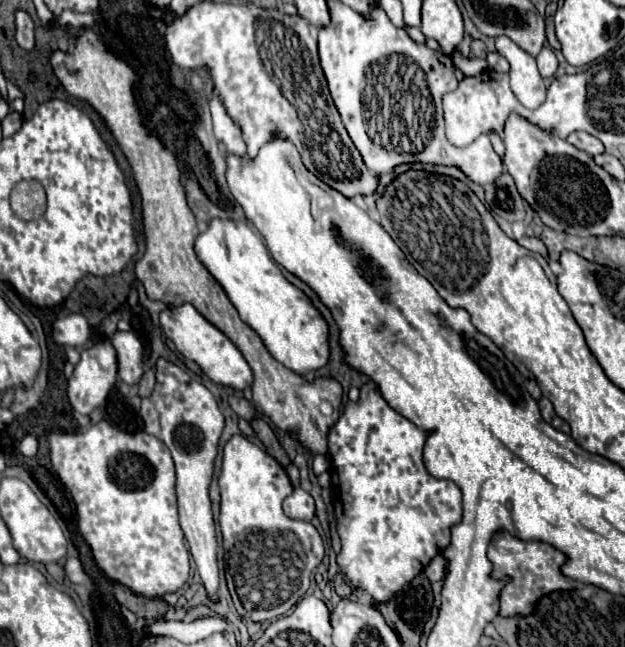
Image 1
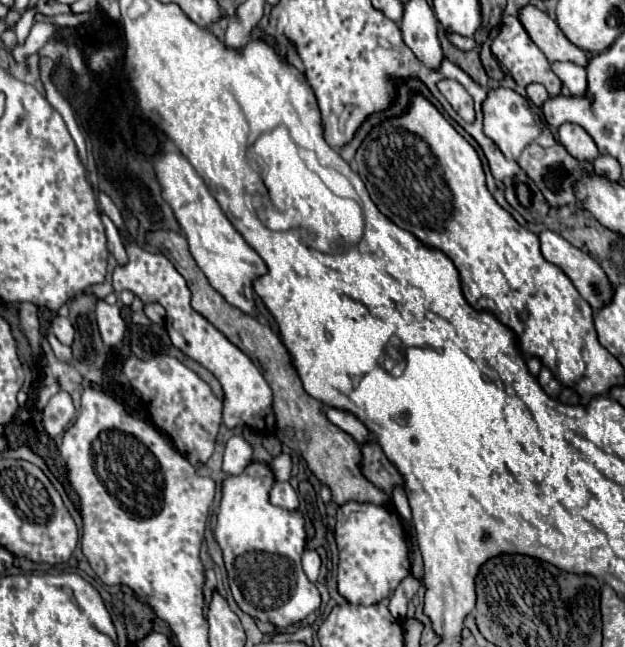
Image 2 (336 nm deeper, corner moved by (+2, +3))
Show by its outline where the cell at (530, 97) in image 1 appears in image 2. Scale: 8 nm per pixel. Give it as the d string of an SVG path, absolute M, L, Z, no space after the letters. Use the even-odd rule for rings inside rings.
M505 15L503 21L501 21L501 29L499 29L499 35L493 39L491 43L491 53L497 57L497 61L501 65L505 65L511 73L511 77L515 79L515 83L519 87L527 87L529 83L541 83L551 97L559 95L561 93L561 79L551 71L551 63L547 61L547 57L543 55L543 51L531 41L529 33L525 31L525 27L521 25L521 21L515 17L515 15Z

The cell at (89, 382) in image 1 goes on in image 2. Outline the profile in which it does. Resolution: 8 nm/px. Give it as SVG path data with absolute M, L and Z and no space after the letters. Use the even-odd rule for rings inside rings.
M59 391L49 399L47 407L43 409L43 427L49 437L57 437L67 429L73 417L75 417L75 407L73 407L71 395L65 391Z

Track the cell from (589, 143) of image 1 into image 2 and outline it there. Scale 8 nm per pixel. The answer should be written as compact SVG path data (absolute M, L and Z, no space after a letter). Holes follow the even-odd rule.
M563 123L559 127L559 143L573 155L577 157L579 161L593 161L599 151L597 151L597 145L595 141L589 137L589 133L575 125L575 123Z

